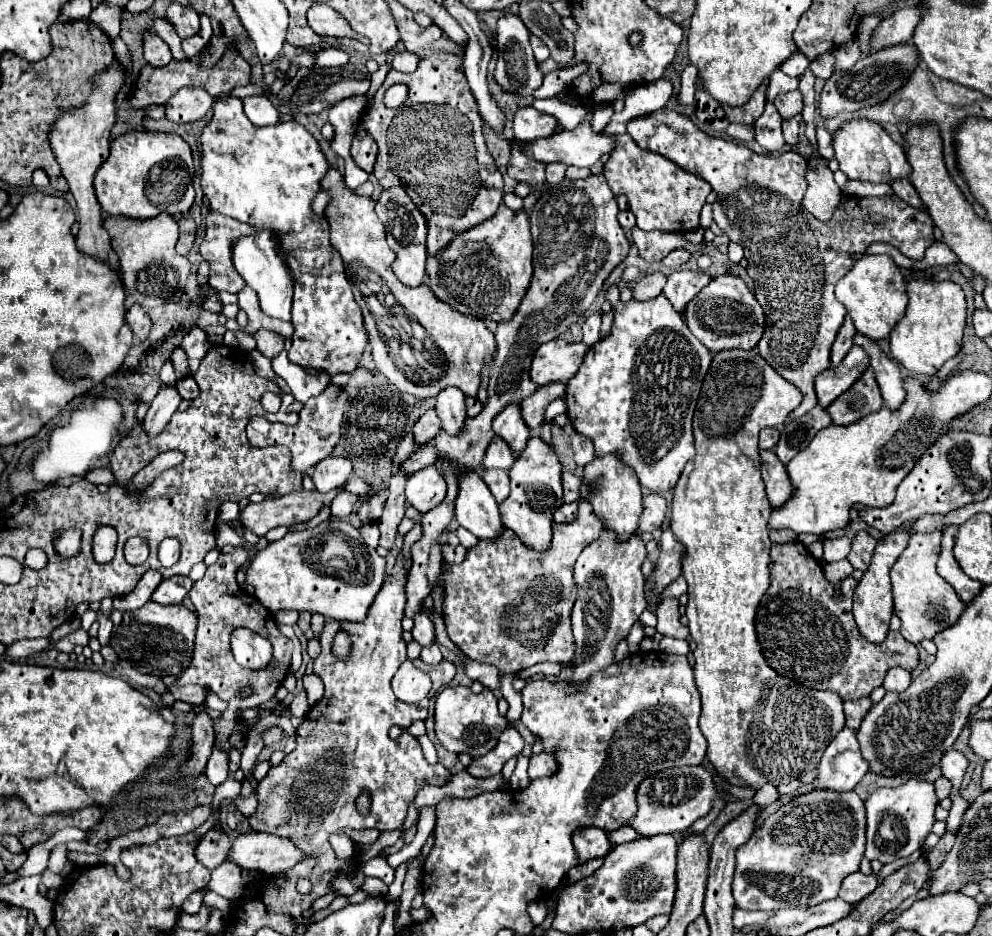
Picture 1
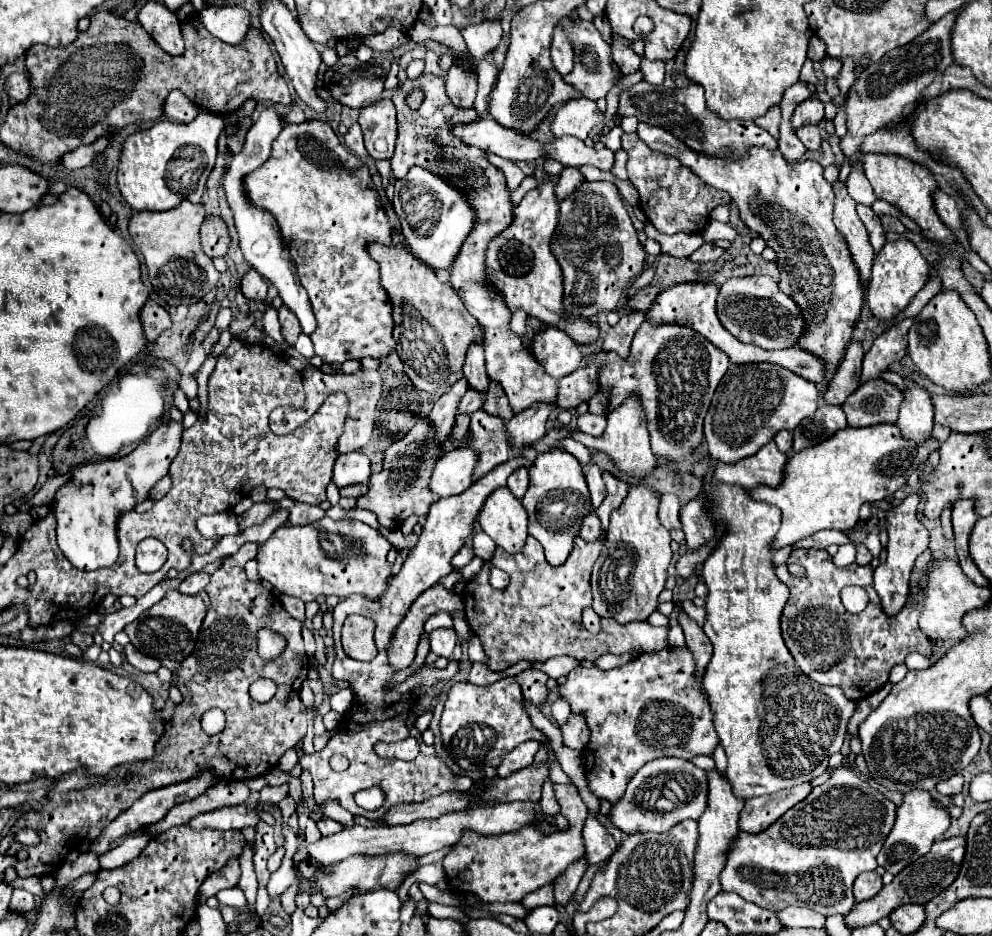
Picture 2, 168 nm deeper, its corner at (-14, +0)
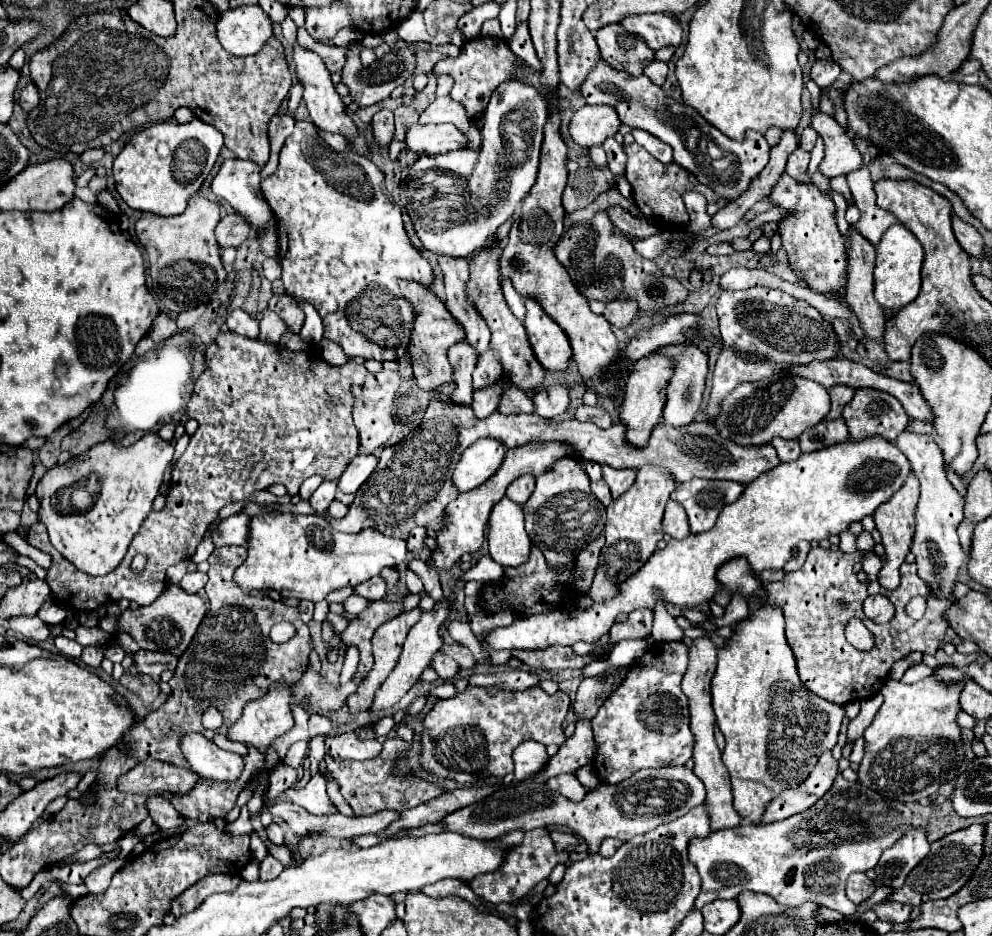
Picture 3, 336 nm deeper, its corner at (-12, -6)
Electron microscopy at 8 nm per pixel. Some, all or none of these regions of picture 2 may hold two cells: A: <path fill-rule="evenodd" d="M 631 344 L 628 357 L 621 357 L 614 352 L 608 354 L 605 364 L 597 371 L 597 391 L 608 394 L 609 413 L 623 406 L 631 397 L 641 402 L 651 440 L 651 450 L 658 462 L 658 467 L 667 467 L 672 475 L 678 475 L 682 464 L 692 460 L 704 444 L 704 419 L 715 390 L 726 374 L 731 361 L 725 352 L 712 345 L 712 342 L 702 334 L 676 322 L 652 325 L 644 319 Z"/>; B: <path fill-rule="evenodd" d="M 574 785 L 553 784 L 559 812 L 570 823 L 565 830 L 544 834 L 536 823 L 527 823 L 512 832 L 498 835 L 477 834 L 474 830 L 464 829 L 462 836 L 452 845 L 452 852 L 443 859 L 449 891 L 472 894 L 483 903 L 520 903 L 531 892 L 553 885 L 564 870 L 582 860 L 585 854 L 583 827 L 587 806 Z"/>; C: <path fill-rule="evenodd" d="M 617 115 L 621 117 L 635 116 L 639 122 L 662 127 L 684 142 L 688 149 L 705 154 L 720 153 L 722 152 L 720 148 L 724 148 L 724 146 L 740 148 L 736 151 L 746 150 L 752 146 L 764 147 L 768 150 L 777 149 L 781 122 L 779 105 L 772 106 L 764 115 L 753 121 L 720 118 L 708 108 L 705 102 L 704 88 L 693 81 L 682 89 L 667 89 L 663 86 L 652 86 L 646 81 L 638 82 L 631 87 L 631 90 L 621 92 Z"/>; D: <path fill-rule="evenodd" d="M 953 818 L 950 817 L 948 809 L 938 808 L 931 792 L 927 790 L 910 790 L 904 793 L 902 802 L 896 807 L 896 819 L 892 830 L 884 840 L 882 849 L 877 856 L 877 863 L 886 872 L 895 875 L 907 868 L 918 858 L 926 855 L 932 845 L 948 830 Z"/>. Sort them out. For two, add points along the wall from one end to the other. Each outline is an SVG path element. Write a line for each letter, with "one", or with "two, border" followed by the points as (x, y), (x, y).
A: one
B: one
C: two, border (753, 120), (764, 129), (776, 139)
D: one

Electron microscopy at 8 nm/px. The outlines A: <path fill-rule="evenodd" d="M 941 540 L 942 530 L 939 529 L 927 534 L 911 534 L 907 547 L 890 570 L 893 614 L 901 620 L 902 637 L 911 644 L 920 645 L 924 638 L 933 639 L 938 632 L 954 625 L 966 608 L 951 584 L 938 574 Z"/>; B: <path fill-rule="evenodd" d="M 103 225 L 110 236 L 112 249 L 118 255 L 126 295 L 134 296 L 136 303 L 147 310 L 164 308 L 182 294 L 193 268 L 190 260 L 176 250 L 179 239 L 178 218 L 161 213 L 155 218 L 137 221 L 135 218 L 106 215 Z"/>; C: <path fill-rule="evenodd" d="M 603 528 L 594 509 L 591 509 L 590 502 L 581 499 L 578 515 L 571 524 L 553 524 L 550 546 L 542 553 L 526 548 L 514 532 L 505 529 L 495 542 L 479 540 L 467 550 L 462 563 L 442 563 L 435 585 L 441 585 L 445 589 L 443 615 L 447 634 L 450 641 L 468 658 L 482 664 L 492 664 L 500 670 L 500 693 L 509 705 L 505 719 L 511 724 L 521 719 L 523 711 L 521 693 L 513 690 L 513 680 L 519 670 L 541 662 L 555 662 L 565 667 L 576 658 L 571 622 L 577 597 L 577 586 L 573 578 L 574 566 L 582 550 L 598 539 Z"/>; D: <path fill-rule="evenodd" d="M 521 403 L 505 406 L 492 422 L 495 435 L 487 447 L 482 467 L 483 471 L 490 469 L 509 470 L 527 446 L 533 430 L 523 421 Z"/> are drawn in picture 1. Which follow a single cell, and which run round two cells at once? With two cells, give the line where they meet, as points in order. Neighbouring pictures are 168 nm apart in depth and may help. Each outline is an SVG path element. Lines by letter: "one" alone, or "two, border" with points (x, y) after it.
A: one
B: one
C: one
D: two, border (495, 435), (500, 436), (516, 455)

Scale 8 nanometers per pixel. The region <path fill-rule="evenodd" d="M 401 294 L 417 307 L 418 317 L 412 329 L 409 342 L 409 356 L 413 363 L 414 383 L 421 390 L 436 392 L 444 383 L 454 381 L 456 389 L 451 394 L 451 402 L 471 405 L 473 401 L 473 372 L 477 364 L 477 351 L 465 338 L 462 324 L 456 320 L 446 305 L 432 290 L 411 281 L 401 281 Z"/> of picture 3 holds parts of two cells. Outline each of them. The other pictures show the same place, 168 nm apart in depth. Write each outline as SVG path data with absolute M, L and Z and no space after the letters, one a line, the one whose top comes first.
M401 281L401 294L417 307L418 317L412 329L409 342L409 356L413 363L414 383L421 390L430 393L436 392L444 383L453 381L453 368L447 352L466 336L464 327L446 308L446 305L432 290L422 287L421 284L411 281Z
M464 339L459 340L447 352L453 368L453 381L456 389L451 394L451 402L461 405L471 405L473 401L473 372L477 364L477 351Z

